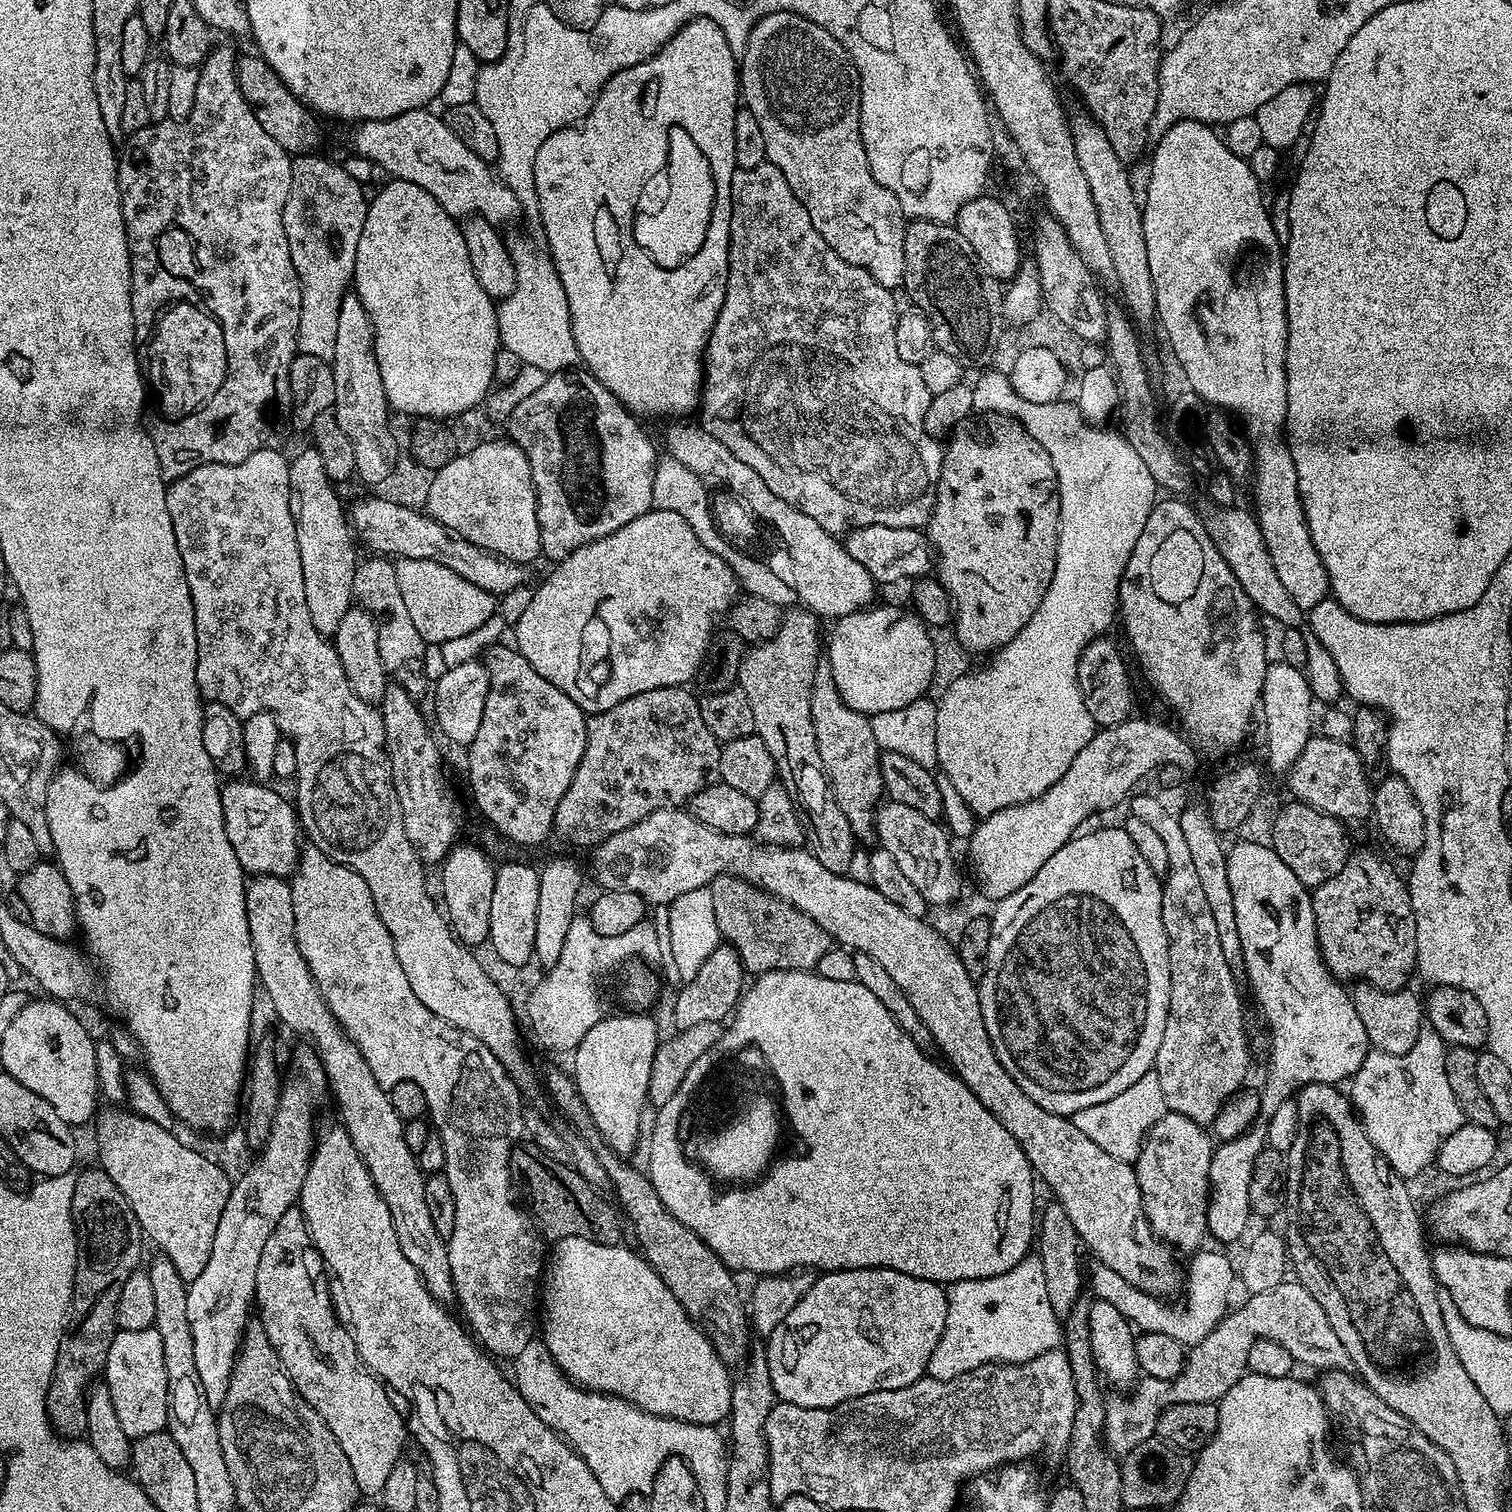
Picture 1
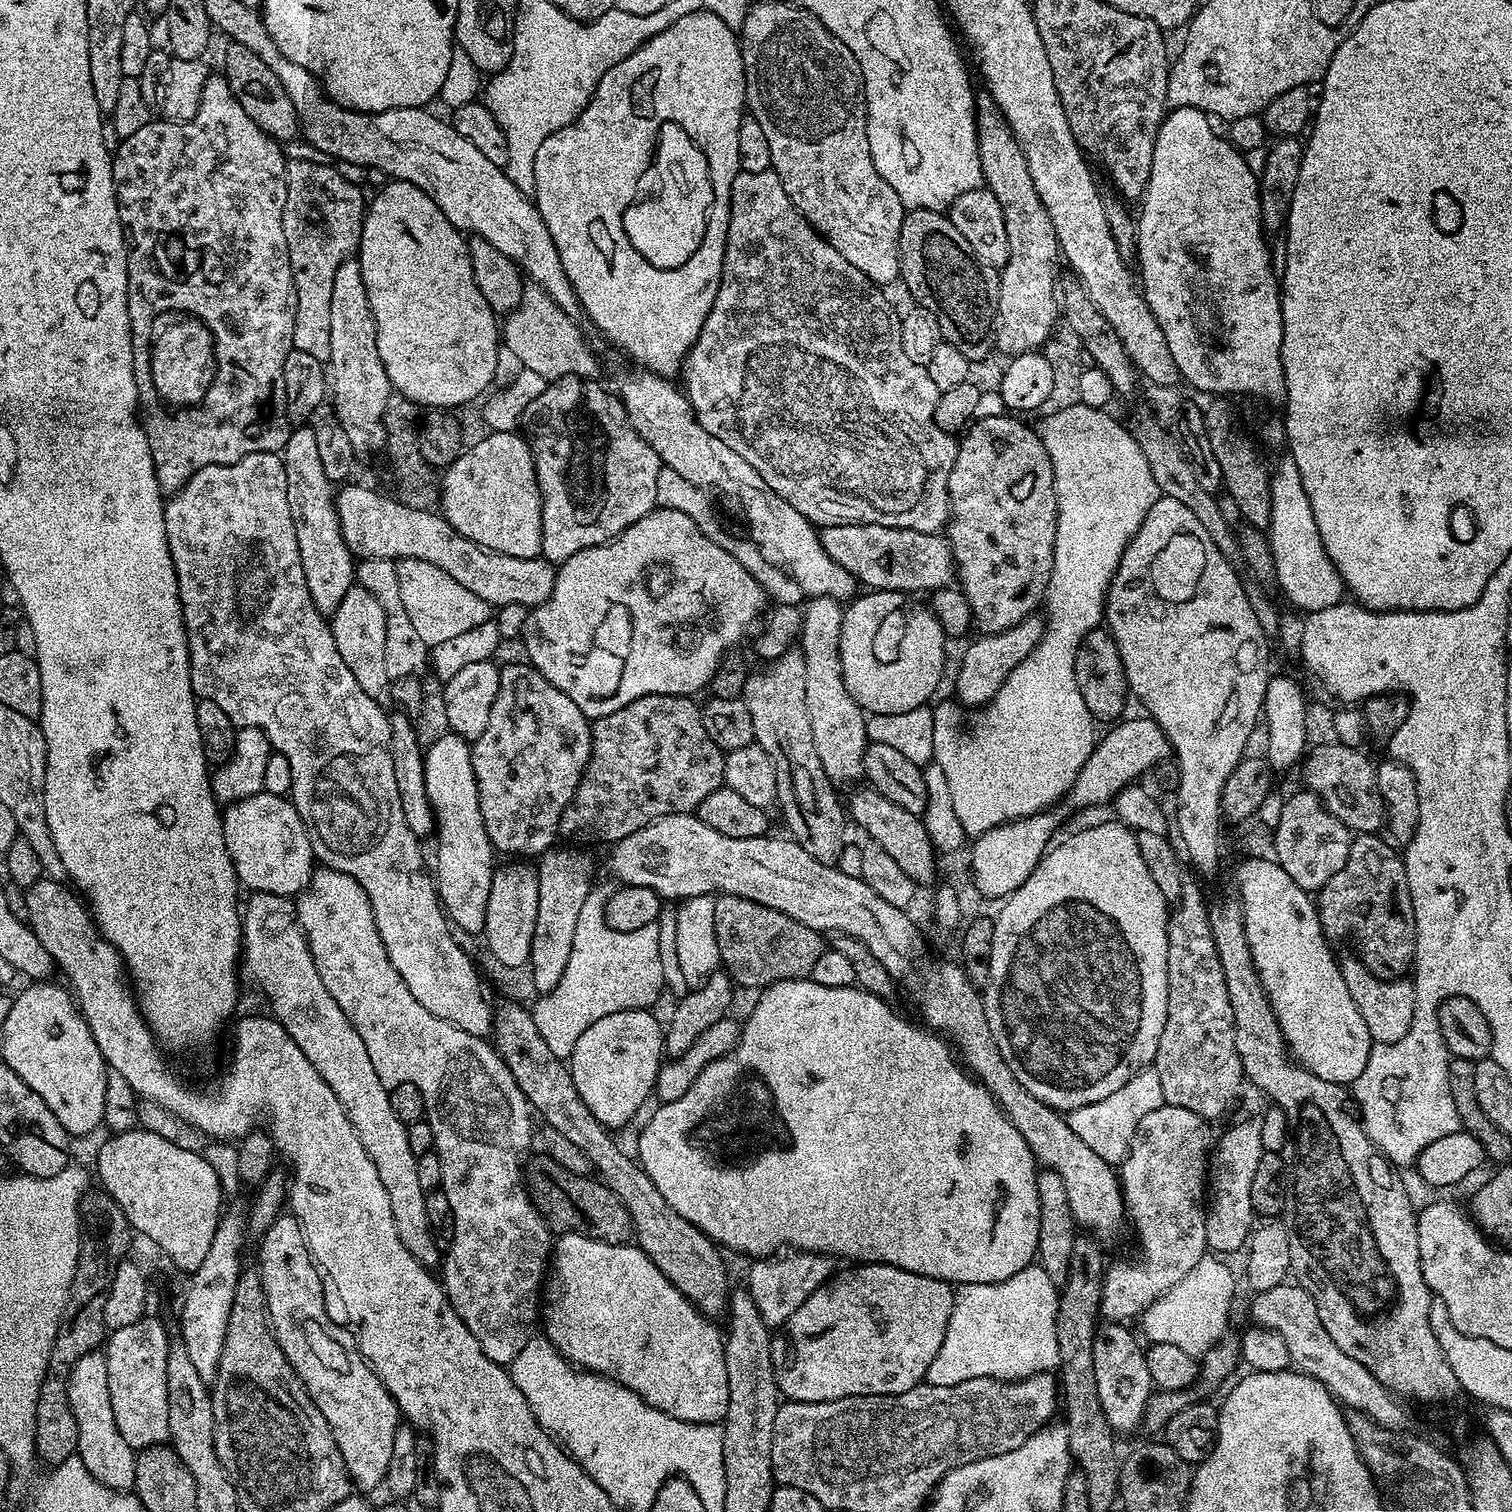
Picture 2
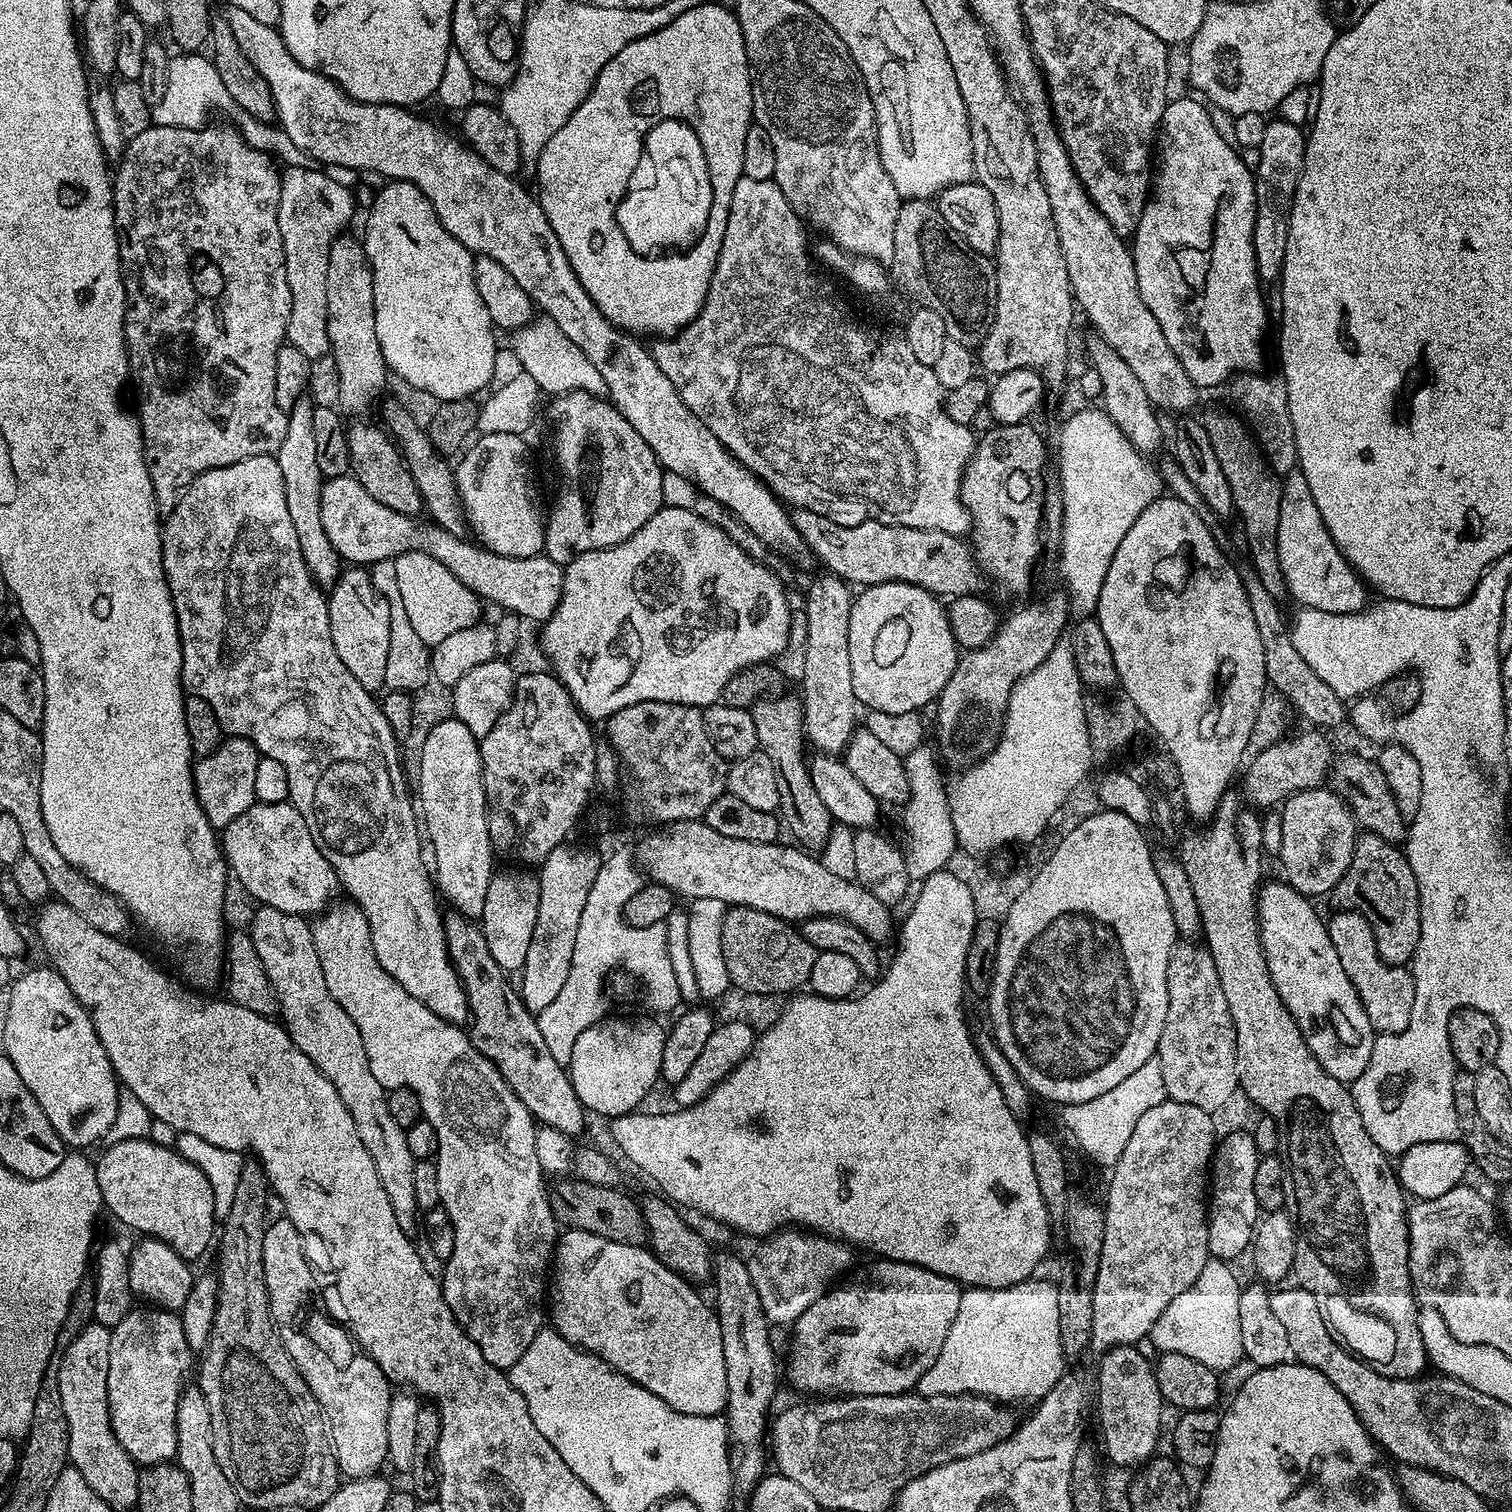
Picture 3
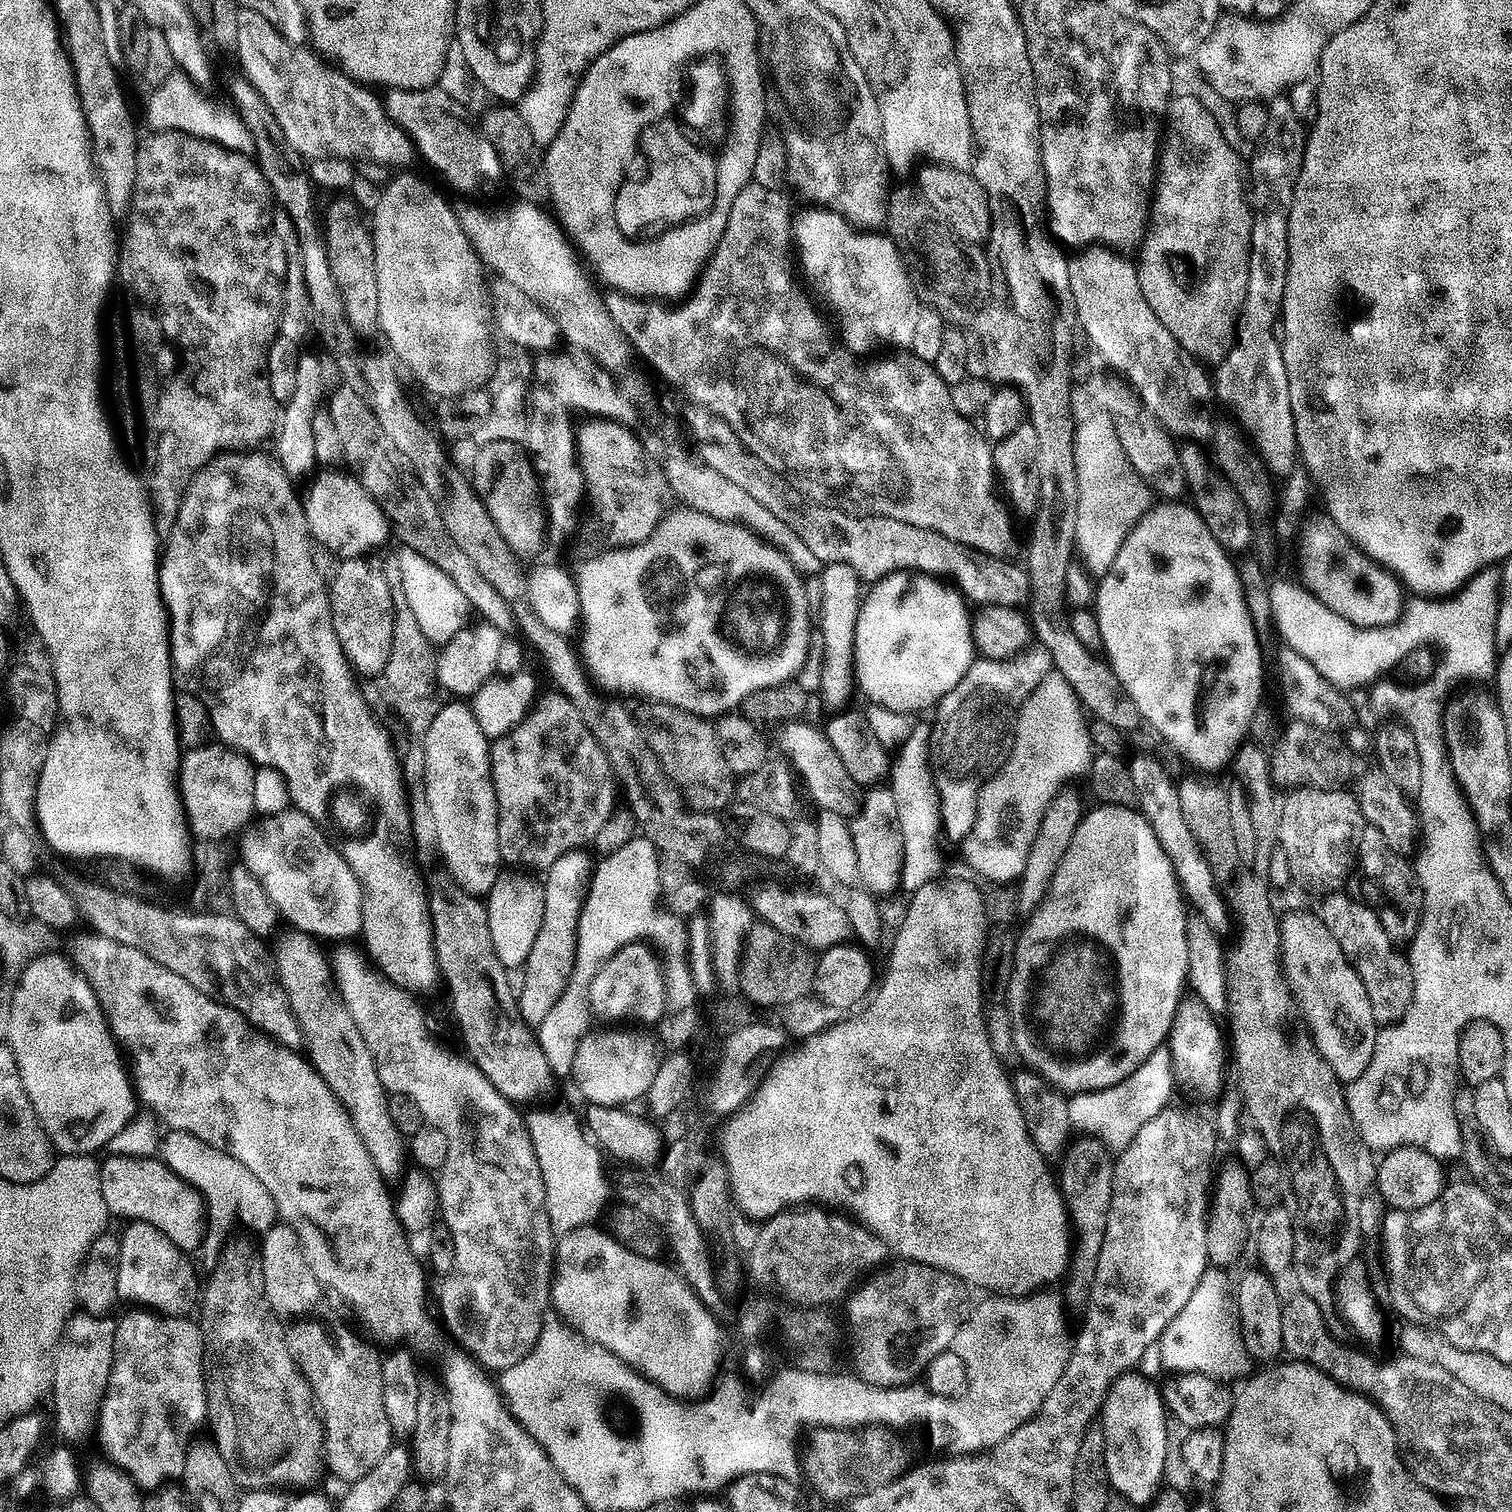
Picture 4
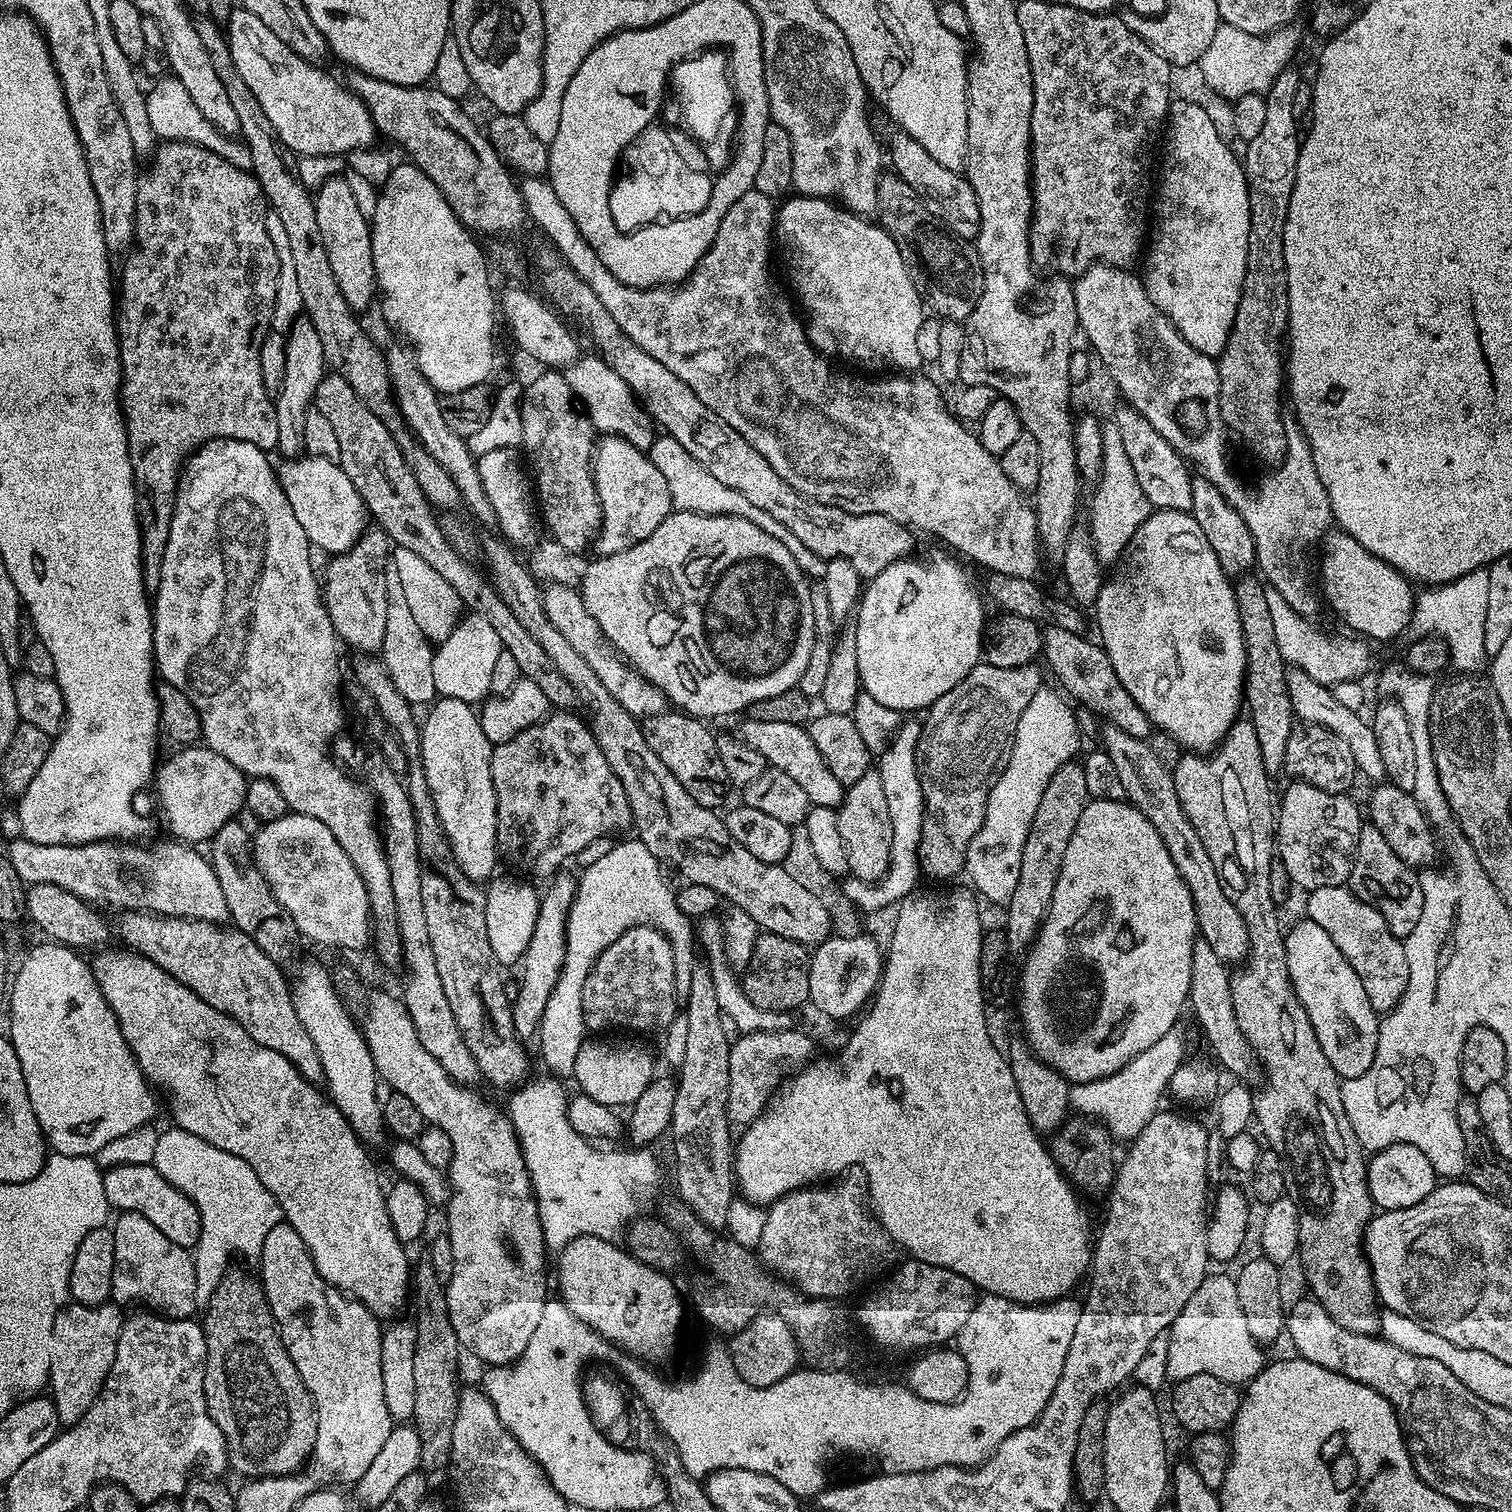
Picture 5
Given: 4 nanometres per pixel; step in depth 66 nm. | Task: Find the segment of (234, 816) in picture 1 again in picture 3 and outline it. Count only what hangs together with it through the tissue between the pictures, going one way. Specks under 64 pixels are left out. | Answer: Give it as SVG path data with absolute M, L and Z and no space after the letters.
M257 802L250 806L250 810L246 810L246 814L238 814L238 818L234 818L234 822L222 830L222 851L235 883L237 880L257 900L257 905L274 906L274 910L282 910L286 914L312 918L329 907L336 888L338 892L335 870L314 842L310 826L306 826L306 818L302 818L302 814L298 814L290 802Z

